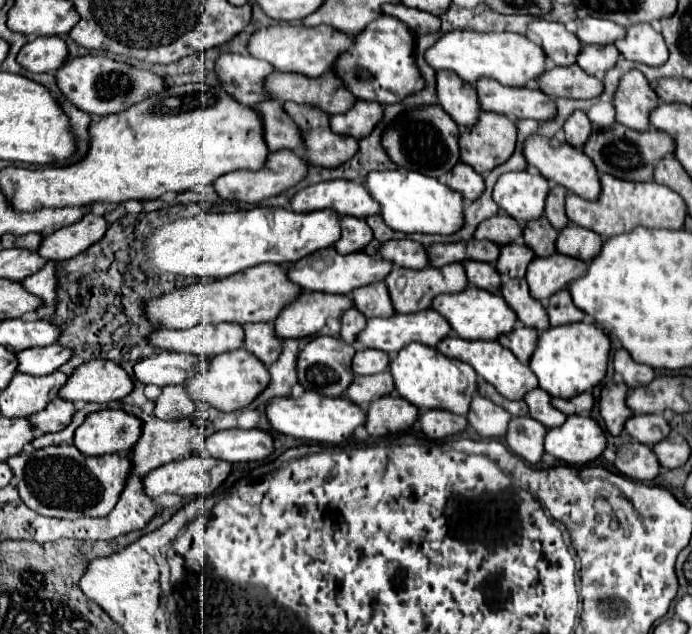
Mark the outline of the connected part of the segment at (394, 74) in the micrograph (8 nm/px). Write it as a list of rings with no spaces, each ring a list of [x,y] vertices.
[[[386,14],[368,24],[364,32],[354,36],[354,44],[336,62],[334,72],[358,100],[380,104],[402,102],[406,96],[412,96],[426,86],[414,56],[414,34],[410,28],[406,28],[406,24]]]

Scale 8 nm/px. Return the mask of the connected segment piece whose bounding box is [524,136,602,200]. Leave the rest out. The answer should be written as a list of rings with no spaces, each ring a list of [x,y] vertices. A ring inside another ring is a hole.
[[[532,136],[530,140],[526,140],[524,144],[524,156],[528,160],[530,166],[538,168],[540,174],[546,180],[552,180],[560,186],[564,186],[566,190],[570,190],[576,196],[582,196],[586,200],[598,200],[602,186],[600,186],[600,176],[598,170],[594,168],[592,160],[588,160],[588,156],[582,150],[576,150],[570,144],[560,144],[556,138],[544,138],[544,136]]]

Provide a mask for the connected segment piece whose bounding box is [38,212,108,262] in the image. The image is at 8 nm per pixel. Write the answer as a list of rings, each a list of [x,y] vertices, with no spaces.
[[[88,212],[84,216],[84,220],[80,220],[78,224],[74,224],[70,228],[62,228],[62,230],[46,236],[40,244],[38,254],[42,258],[54,260],[54,262],[70,260],[70,258],[78,256],[80,252],[84,252],[86,248],[90,248],[92,244],[96,244],[104,236],[106,230],[108,230],[108,222],[102,216]]]

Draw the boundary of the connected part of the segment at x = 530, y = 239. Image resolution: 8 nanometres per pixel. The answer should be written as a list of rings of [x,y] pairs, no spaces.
[[[542,216],[524,226],[524,244],[528,244],[536,256],[550,256],[556,252],[558,232]]]

